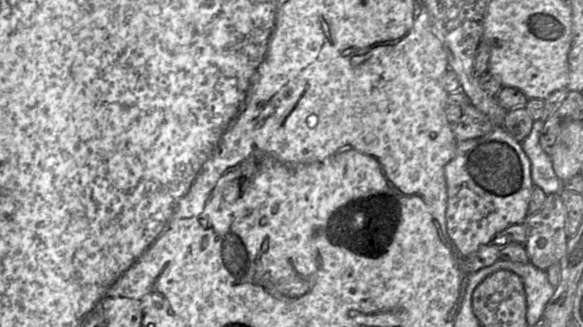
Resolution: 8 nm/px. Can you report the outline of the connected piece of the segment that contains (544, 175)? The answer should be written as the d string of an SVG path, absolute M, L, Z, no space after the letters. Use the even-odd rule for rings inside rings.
M536 120L529 135L521 142L522 148L531 164L531 177L535 186L541 188L548 196L559 193L563 182L554 172L552 161L548 153L539 143L541 129L546 120Z

